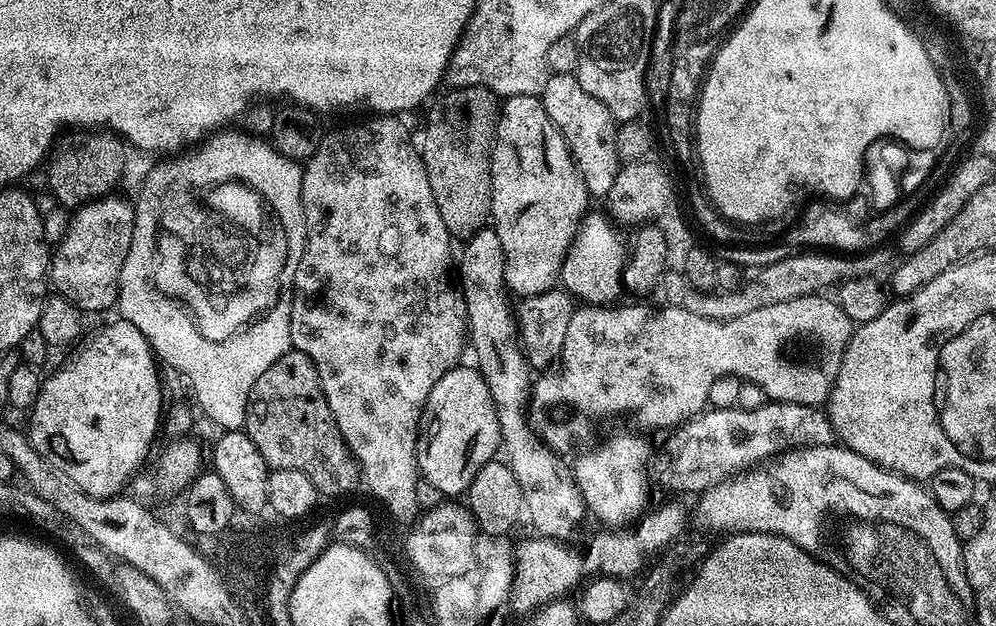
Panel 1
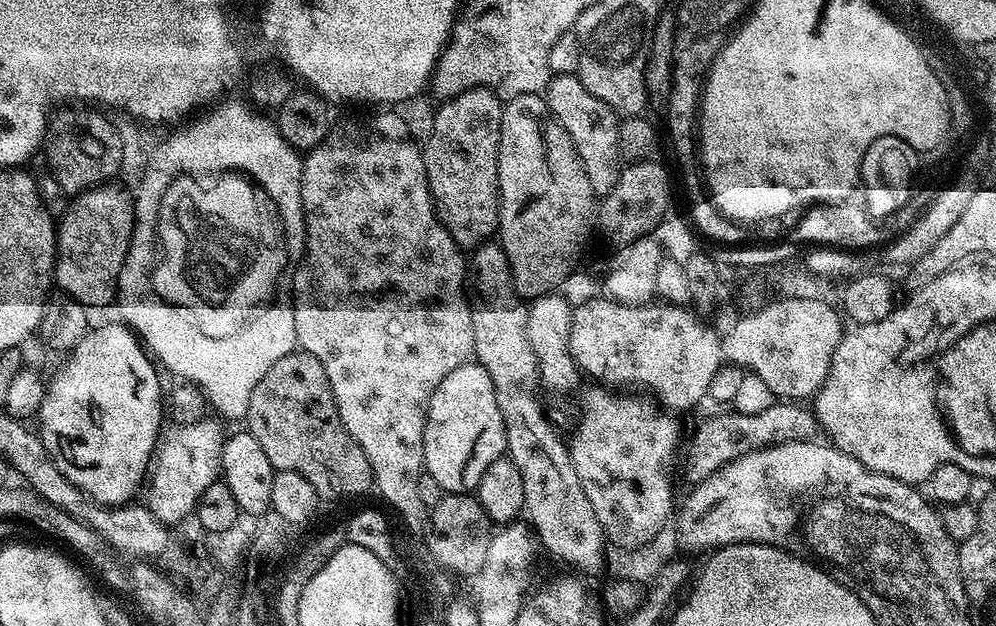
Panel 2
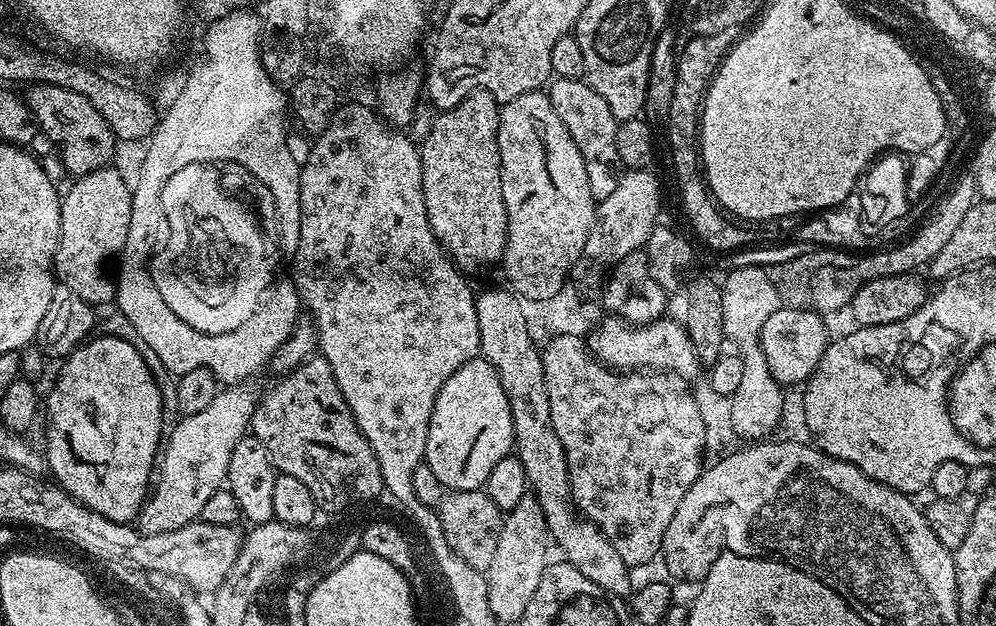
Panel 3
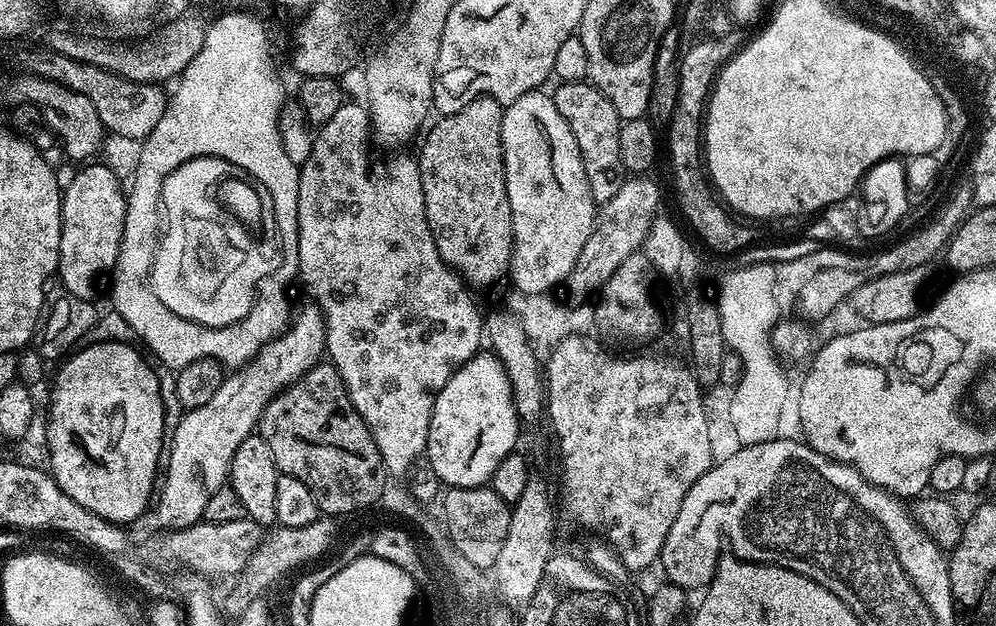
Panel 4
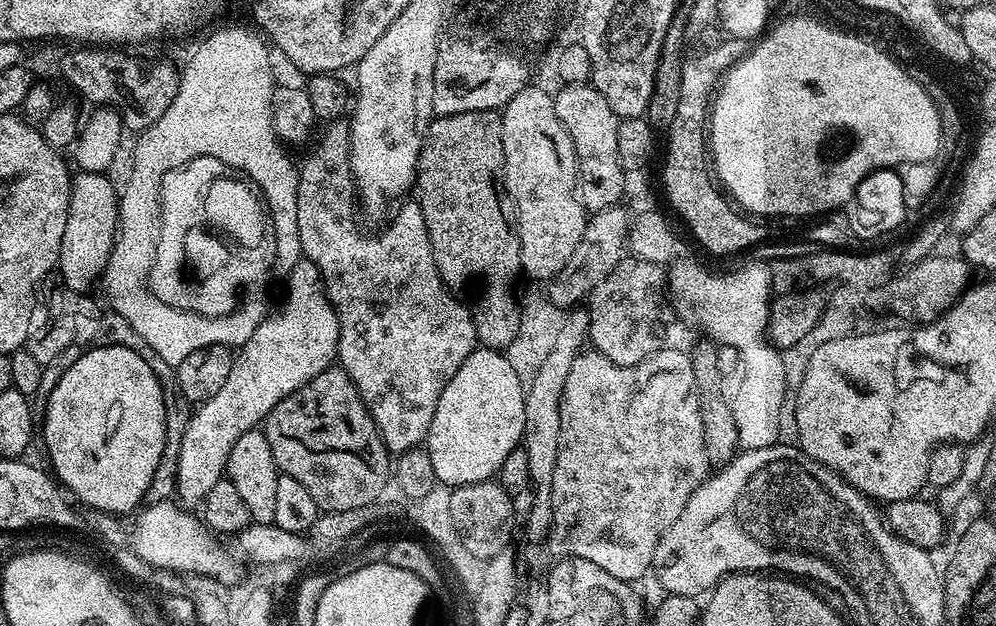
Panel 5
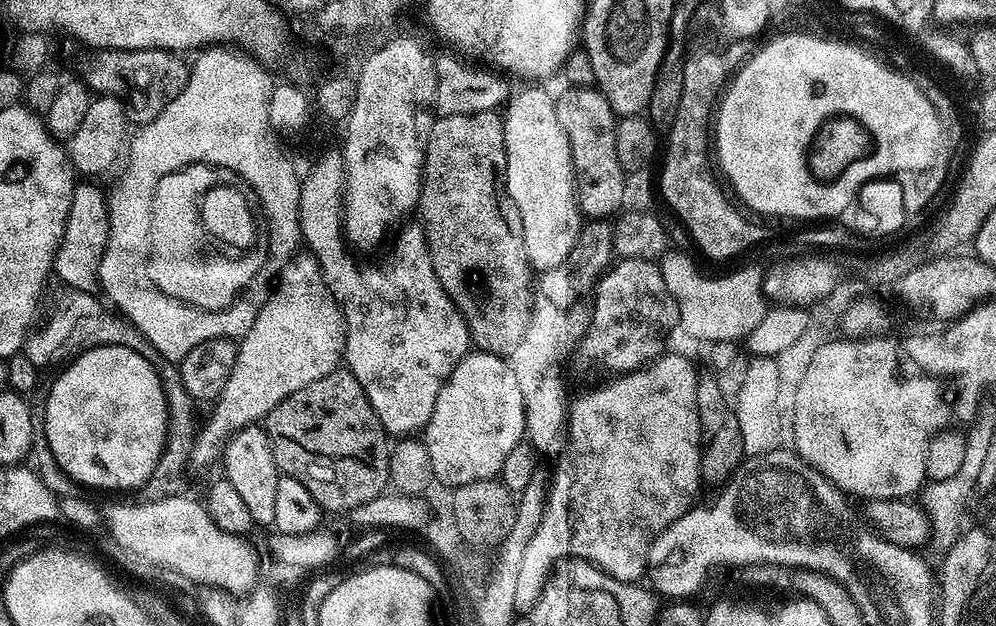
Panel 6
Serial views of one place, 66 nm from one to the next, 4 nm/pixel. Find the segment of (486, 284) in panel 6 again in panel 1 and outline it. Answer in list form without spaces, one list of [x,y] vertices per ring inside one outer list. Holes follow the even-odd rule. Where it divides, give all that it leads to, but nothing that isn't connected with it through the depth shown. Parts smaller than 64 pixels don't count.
[[[482,86],[448,90],[440,105],[428,116],[428,129],[422,143],[424,165],[430,178],[430,190],[434,190],[434,202],[438,202],[438,214],[442,214],[442,222],[446,222],[446,230],[454,238],[467,238],[481,232],[492,215],[492,146],[497,119],[498,97]]]

